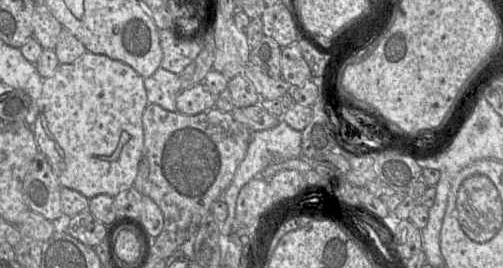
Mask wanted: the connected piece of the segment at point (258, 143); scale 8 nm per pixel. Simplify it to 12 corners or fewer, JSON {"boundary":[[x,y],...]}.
{"boundary":[[283,120],[252,132],[245,158],[223,194],[229,239],[242,187],[272,162],[300,157],[301,131]]}

